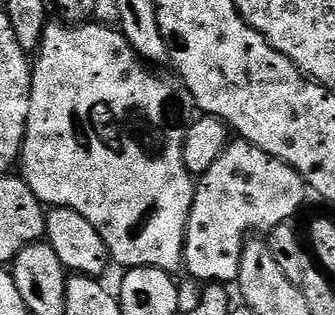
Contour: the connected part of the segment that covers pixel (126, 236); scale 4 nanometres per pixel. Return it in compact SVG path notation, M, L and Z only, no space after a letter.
M50 22L44 31L44 42L40 45L34 56L34 67L32 69L32 93L30 94L30 114L28 115L28 125L24 131L24 145L20 147L19 167L24 167L22 171L22 179L28 183L30 190L34 190L34 194L39 198L41 204L51 206L52 208L69 208L78 214L82 214L82 218L86 218L86 222L90 222L90 226L94 226L94 230L98 230L98 234L102 234L102 242L106 242L108 247L108 255L113 261L116 260L120 264L124 264L125 269L130 268L161 268L169 274L175 273L176 267L184 264L184 235L188 229L188 215L192 209L192 199L196 196L196 184L194 177L186 170L186 162L184 161L184 135L185 129L179 128L180 116L176 113L176 88L168 80L163 80L160 76L155 76L153 69L149 67L145 61L141 60L138 53L130 46L130 42L125 38L124 33L115 27L99 22L85 22L79 26L69 26L67 23Z

